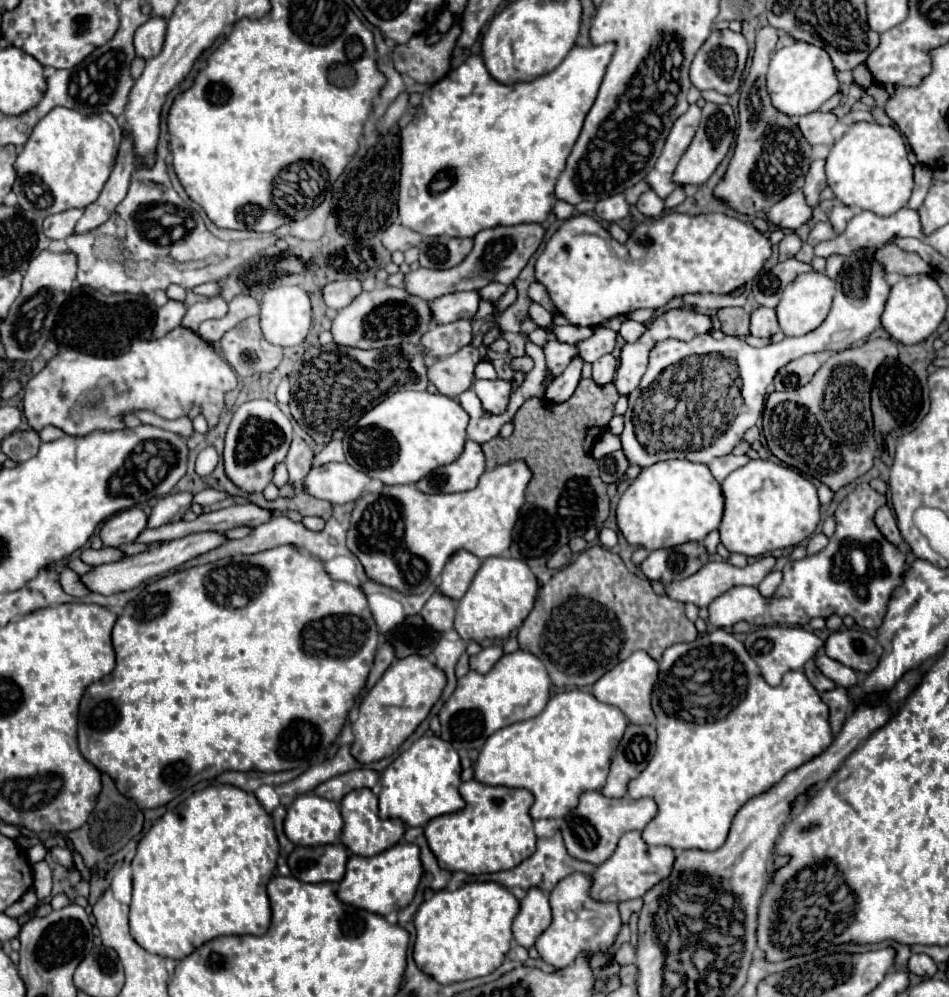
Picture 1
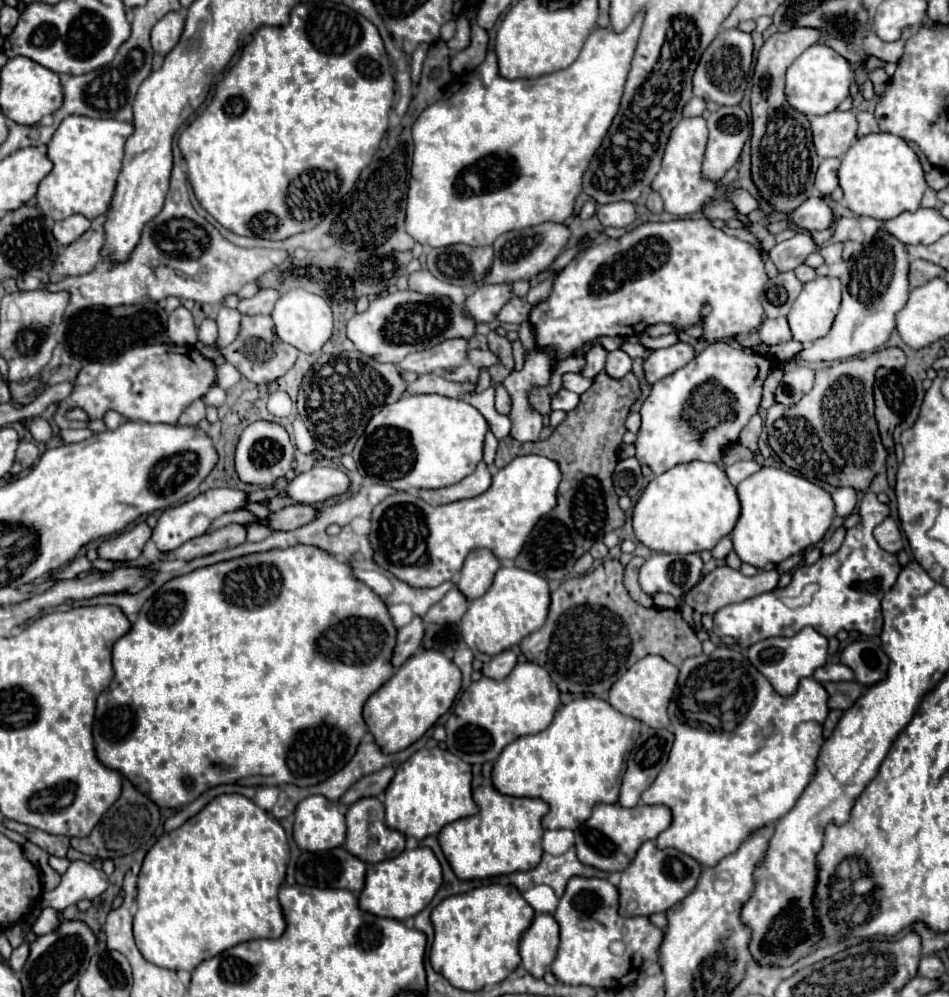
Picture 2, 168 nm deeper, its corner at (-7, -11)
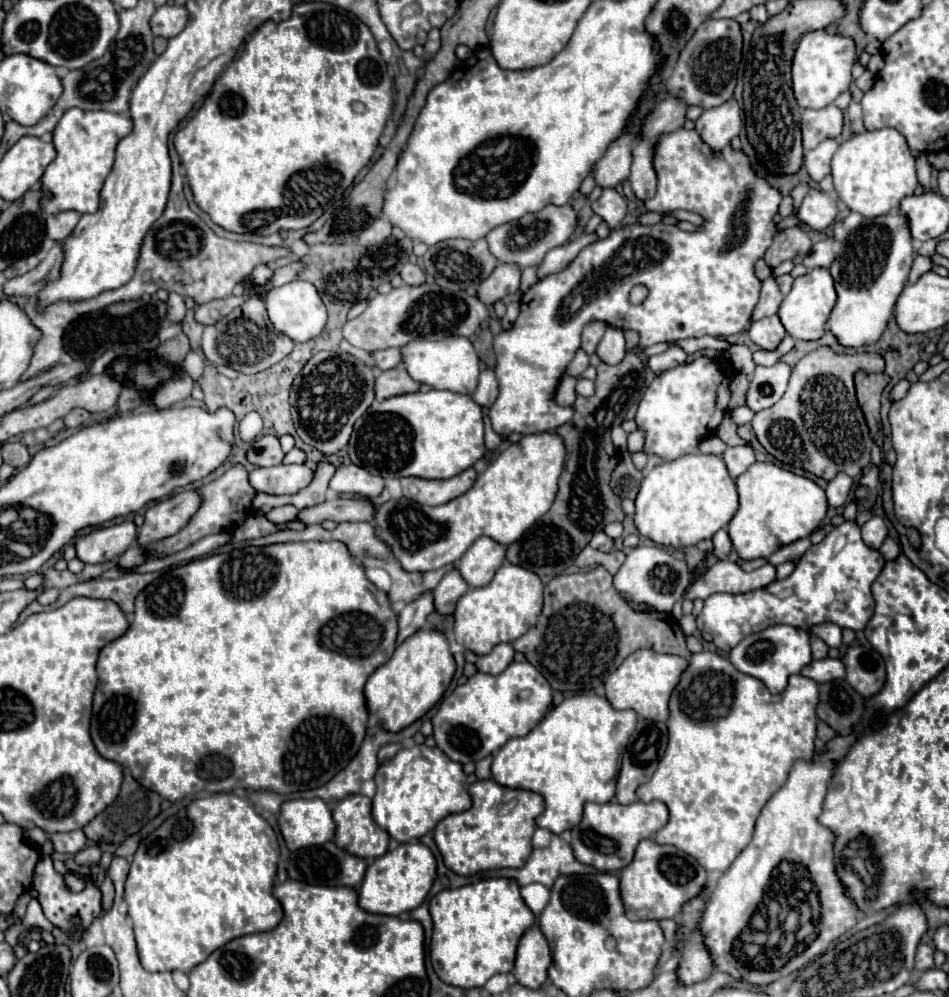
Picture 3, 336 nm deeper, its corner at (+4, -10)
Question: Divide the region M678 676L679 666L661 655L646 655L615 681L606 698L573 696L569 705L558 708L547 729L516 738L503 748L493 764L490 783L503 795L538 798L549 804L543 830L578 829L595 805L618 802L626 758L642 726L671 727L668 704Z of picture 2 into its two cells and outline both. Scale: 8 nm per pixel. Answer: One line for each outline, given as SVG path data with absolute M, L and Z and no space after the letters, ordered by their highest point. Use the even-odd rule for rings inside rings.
M646 655L637 661L615 684L606 695L608 703L623 715L639 719L644 726L655 729L670 728L668 704L676 688L679 676L679 666L673 665L661 655Z
M605 697L571 699L569 705L558 708L547 729L516 738L493 764L490 783L499 793L543 799L549 804L543 830L576 830L591 817L595 805L618 802L626 758L643 726L639 719L616 711Z

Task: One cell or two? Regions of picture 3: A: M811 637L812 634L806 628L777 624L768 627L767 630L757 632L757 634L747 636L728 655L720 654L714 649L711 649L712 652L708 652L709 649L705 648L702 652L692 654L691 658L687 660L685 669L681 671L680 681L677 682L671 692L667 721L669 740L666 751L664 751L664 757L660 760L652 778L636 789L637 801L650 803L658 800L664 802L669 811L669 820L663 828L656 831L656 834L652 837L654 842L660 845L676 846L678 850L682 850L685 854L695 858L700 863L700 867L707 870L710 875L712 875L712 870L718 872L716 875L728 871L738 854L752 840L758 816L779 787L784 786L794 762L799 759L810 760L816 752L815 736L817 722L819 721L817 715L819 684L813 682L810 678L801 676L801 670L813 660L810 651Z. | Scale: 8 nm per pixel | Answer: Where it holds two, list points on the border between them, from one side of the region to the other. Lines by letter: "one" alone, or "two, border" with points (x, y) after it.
A: two, border (727, 655), (741, 671), (756, 677), (774, 694), (783, 690), (793, 674), (800, 674)

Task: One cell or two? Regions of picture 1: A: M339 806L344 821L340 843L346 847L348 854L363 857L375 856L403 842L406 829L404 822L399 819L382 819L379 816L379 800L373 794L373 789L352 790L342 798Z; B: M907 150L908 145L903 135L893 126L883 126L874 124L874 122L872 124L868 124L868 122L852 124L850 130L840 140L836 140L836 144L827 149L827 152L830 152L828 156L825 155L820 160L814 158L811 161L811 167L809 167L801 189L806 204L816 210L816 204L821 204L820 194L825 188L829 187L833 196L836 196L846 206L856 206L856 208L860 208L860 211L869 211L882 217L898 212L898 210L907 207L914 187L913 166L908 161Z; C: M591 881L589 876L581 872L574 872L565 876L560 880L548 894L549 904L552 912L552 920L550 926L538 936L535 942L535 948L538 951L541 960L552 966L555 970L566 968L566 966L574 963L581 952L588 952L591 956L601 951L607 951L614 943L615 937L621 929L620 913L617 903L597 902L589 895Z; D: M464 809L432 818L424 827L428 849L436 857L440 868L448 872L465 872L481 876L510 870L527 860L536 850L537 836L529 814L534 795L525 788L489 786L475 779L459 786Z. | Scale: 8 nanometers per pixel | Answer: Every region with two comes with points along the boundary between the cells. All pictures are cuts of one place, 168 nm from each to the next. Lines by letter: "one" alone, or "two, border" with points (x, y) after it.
A: one
B: two, border (824, 157), (824, 173), (827, 186)
C: one
D: one

